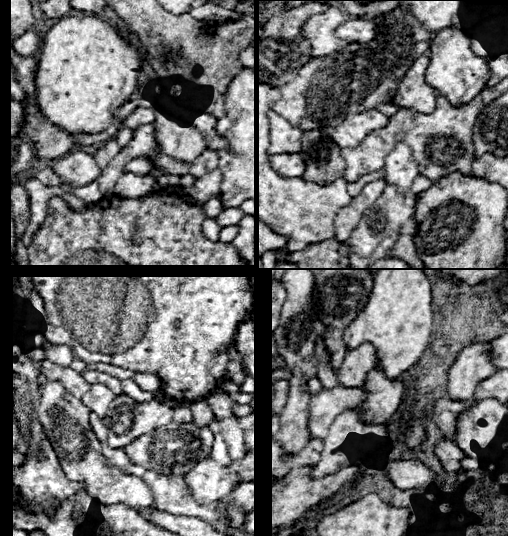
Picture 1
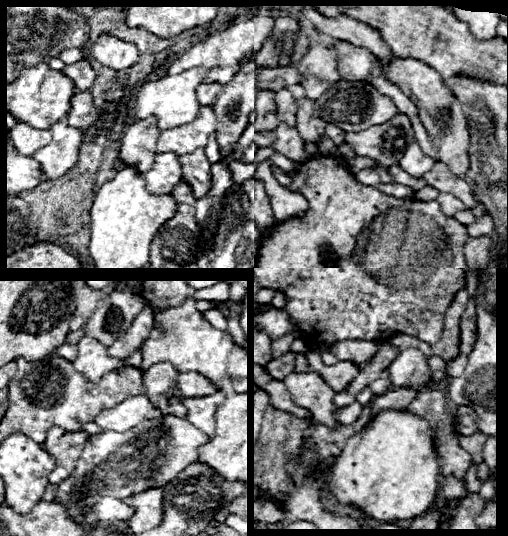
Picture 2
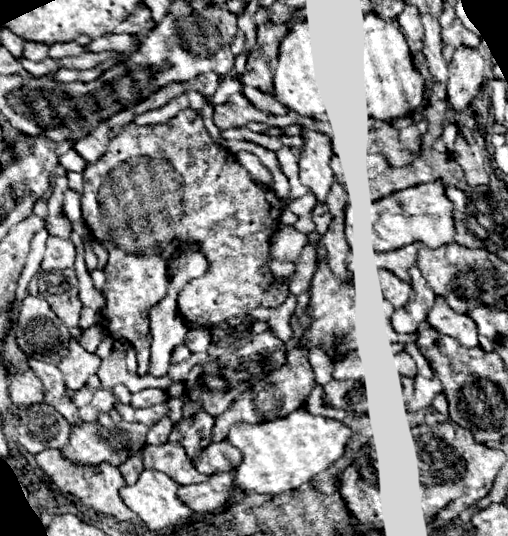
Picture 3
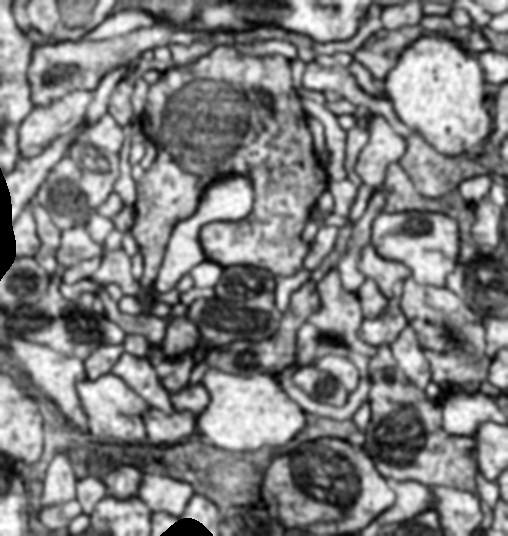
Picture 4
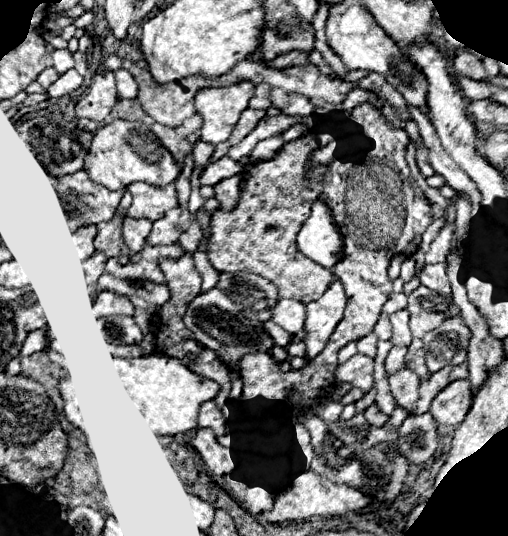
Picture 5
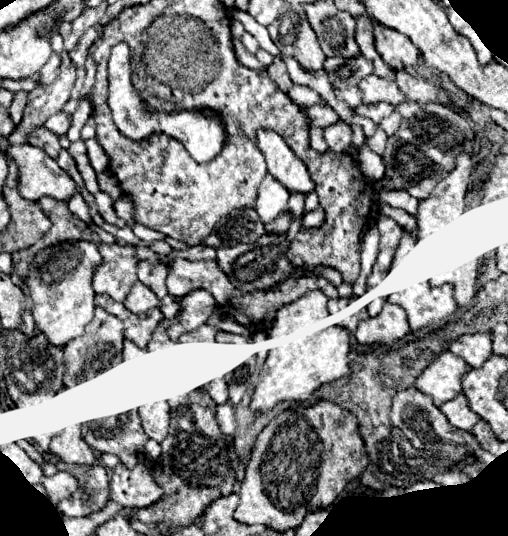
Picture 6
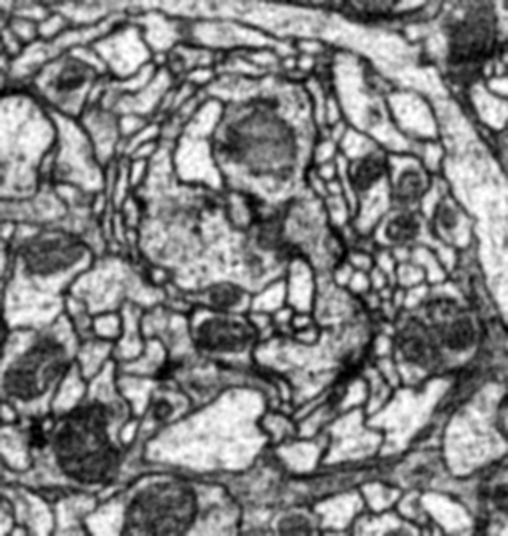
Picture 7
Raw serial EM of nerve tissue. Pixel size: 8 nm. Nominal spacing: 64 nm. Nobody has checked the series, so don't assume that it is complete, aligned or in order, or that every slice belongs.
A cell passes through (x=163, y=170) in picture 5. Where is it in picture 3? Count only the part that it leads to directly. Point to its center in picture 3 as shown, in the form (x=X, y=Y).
(x=422, y=213)

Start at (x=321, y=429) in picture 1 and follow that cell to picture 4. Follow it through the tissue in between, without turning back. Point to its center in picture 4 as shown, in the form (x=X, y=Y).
(x=138, y=373)

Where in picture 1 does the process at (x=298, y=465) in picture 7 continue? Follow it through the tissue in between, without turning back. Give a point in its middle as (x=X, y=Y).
(x=384, y=396)

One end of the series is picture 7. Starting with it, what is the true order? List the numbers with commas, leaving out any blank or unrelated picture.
7, 6, 5, 4, 3, 2, 1

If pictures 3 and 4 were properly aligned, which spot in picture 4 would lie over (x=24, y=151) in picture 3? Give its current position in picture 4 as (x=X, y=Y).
(x=124, y=26)

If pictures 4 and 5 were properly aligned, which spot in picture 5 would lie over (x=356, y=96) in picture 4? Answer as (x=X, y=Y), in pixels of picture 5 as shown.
(x=282, y=83)

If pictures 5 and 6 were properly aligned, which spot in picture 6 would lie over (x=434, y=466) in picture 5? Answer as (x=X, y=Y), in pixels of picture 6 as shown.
(x=453, y=86)

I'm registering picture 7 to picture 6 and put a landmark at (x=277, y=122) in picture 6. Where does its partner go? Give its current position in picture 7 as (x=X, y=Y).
(x=313, y=240)

